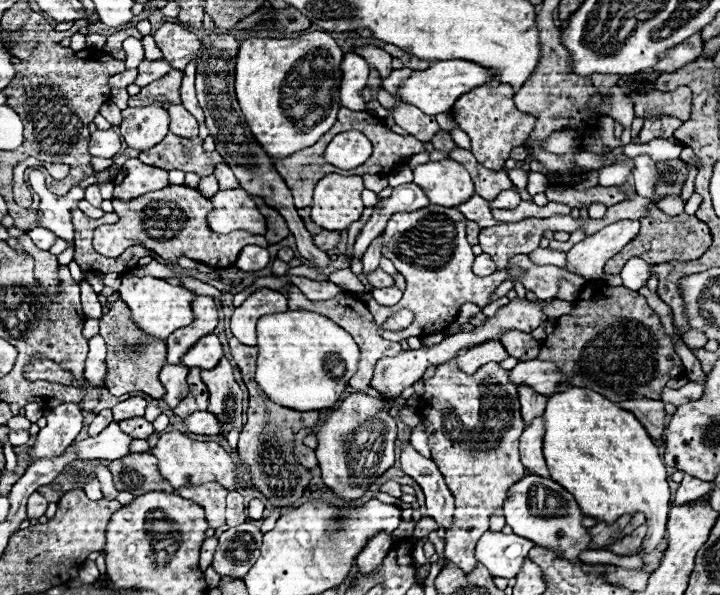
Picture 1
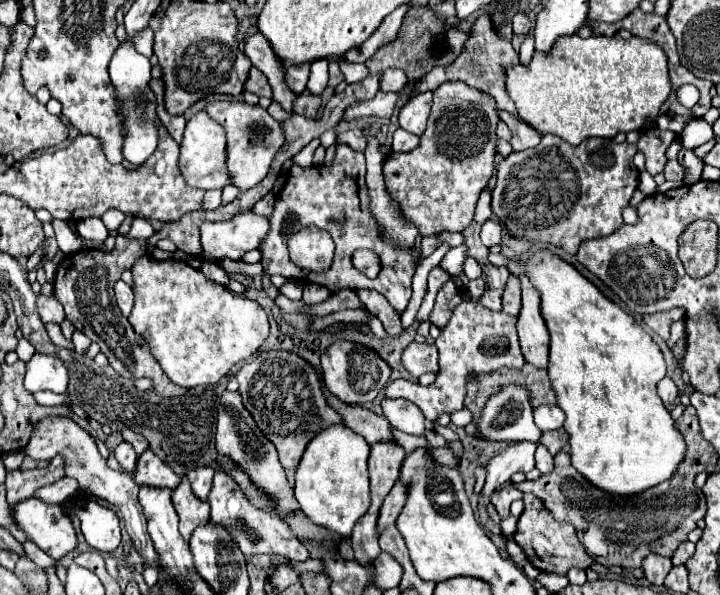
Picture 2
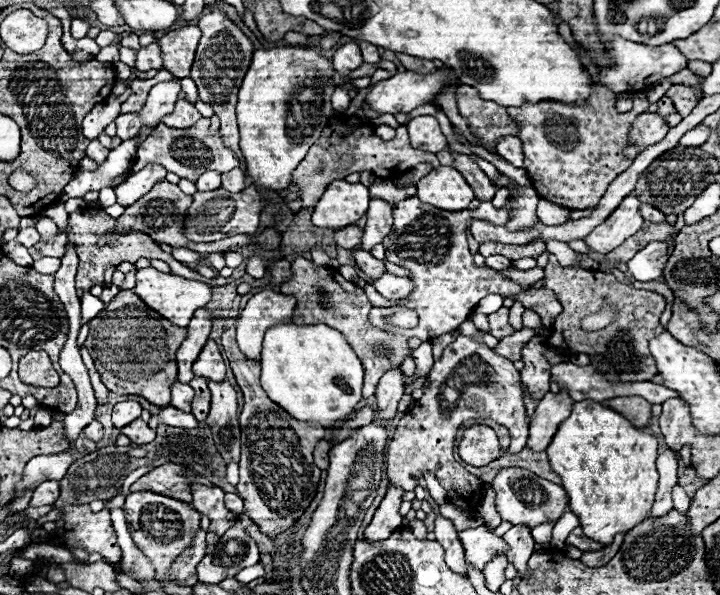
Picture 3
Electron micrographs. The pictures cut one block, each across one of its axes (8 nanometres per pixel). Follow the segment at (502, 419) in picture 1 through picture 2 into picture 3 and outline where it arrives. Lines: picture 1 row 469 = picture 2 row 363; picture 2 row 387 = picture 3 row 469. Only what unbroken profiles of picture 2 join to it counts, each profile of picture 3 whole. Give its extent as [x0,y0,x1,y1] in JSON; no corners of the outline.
[386,336,528,514]

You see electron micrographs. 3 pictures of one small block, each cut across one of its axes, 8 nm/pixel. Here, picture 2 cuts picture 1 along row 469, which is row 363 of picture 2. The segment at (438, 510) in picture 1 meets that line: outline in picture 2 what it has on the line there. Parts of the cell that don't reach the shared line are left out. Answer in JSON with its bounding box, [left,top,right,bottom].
[402,342,438,376]

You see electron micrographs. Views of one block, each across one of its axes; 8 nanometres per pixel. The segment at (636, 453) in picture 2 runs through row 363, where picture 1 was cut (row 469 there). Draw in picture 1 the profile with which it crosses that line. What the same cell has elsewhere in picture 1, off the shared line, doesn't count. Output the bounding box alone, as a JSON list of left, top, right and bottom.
[542,388,670,552]

